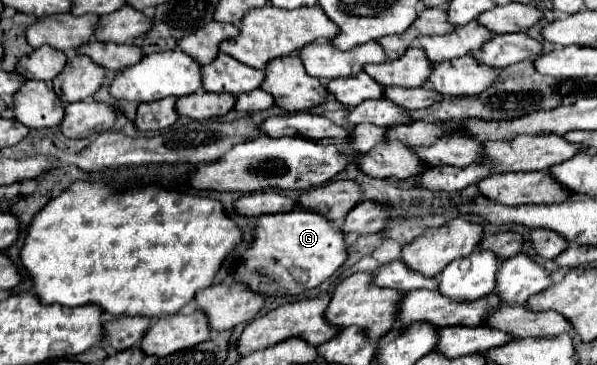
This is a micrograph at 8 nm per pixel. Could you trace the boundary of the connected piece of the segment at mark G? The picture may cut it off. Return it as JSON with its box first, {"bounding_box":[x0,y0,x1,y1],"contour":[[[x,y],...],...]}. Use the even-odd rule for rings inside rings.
{"bounding_box":[229,208,349,296],"contour":[[[299,208],[297,212],[259,216],[255,242],[245,252],[243,260],[237,264],[235,272],[229,278],[235,282],[245,282],[253,290],[265,290],[269,296],[275,296],[281,288],[285,288],[287,294],[301,294],[305,288],[315,288],[329,276],[333,276],[347,262],[347,258],[349,258],[347,234],[339,226],[333,226],[333,222],[323,214]]]}

